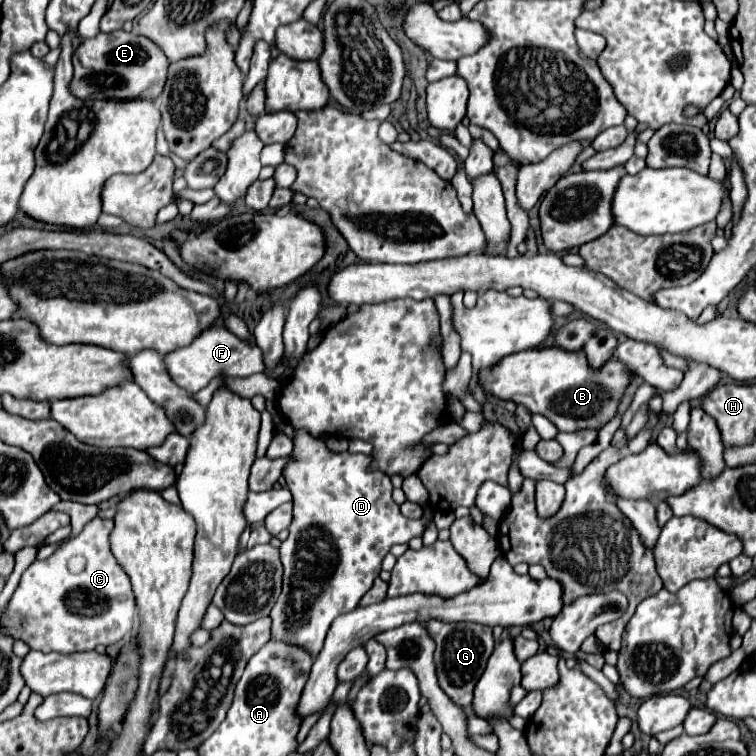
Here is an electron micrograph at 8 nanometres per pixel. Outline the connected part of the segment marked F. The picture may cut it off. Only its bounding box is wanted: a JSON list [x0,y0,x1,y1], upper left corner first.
[164,325,264,393]

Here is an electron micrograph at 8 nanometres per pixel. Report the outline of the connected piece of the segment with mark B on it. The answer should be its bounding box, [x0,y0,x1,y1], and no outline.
[480,347,634,433]

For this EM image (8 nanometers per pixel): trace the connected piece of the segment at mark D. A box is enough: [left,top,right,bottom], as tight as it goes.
[272,433,424,657]

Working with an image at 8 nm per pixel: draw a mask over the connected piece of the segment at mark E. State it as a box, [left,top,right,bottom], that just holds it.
[72,31,168,101]

